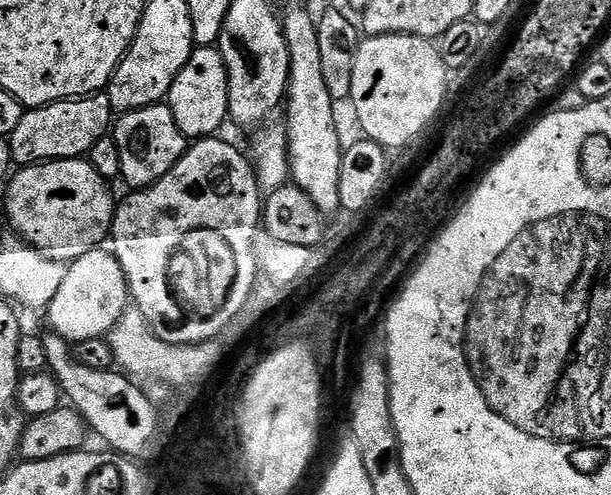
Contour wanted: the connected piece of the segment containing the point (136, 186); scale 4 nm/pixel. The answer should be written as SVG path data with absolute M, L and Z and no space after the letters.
M166 104L127 110L119 118L122 119L113 123L112 137L120 152L121 181L126 181L131 191L145 190L172 172L174 165L186 154L188 140L180 128L176 128L176 116L172 116Z

